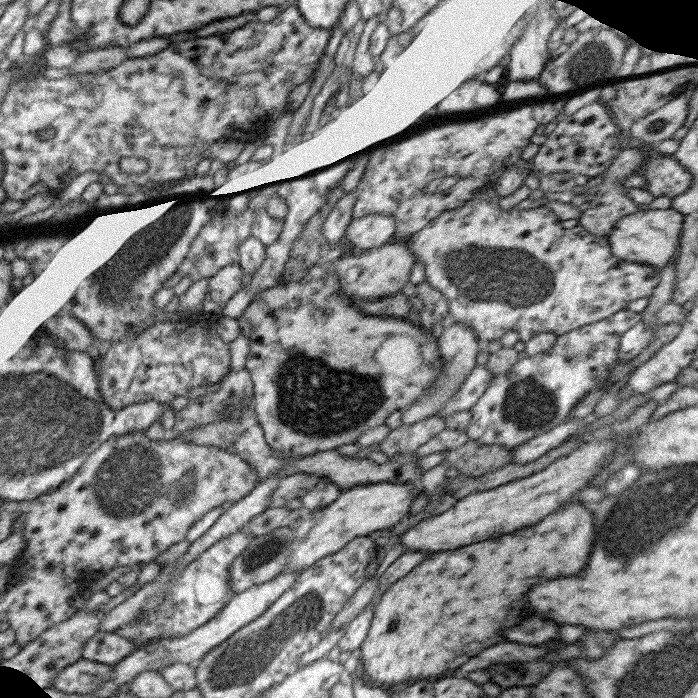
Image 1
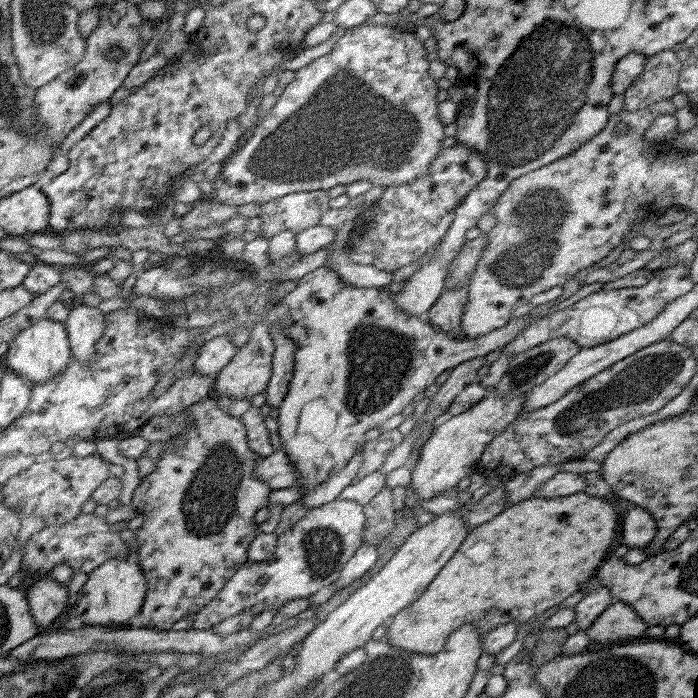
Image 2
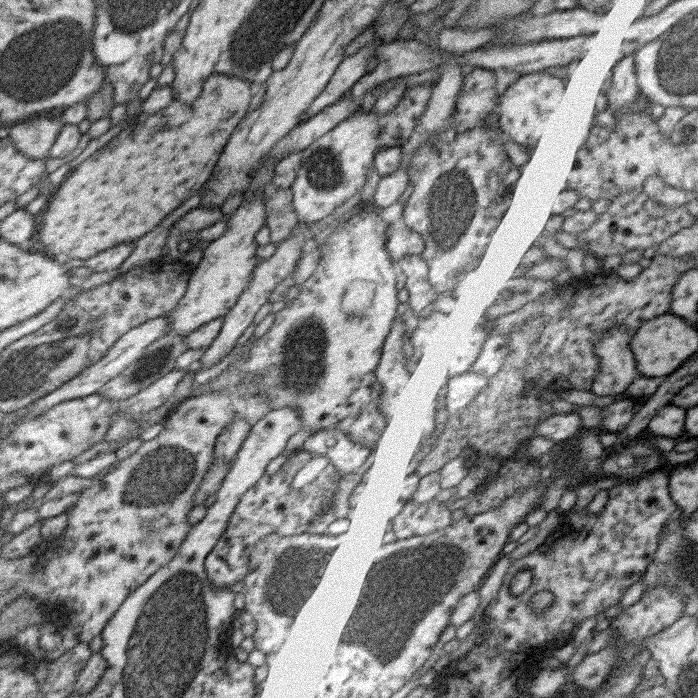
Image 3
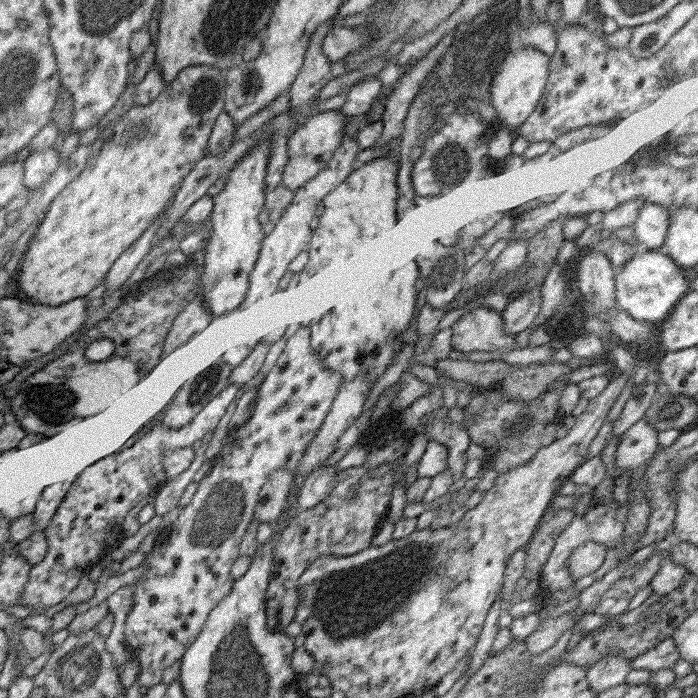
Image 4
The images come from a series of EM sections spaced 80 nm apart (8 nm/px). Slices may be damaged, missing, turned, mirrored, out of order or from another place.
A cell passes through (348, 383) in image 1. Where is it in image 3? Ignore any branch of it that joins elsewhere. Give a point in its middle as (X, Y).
(321, 355)

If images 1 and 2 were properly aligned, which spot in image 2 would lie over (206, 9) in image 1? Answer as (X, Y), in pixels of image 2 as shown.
(79, 112)

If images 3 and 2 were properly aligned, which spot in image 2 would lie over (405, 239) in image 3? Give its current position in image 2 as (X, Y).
(259, 474)

